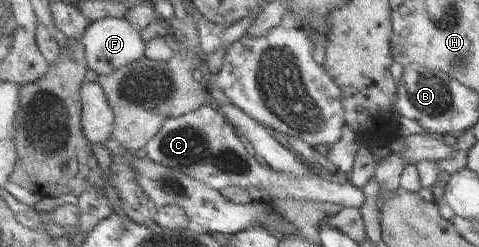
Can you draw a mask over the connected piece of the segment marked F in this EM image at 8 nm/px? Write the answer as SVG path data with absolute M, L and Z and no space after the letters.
M109 17L92 21L86 28L83 44L85 44L87 64L97 75L113 74L116 70L133 62L139 62L146 56L146 43L141 39L138 27L133 26L127 18Z

